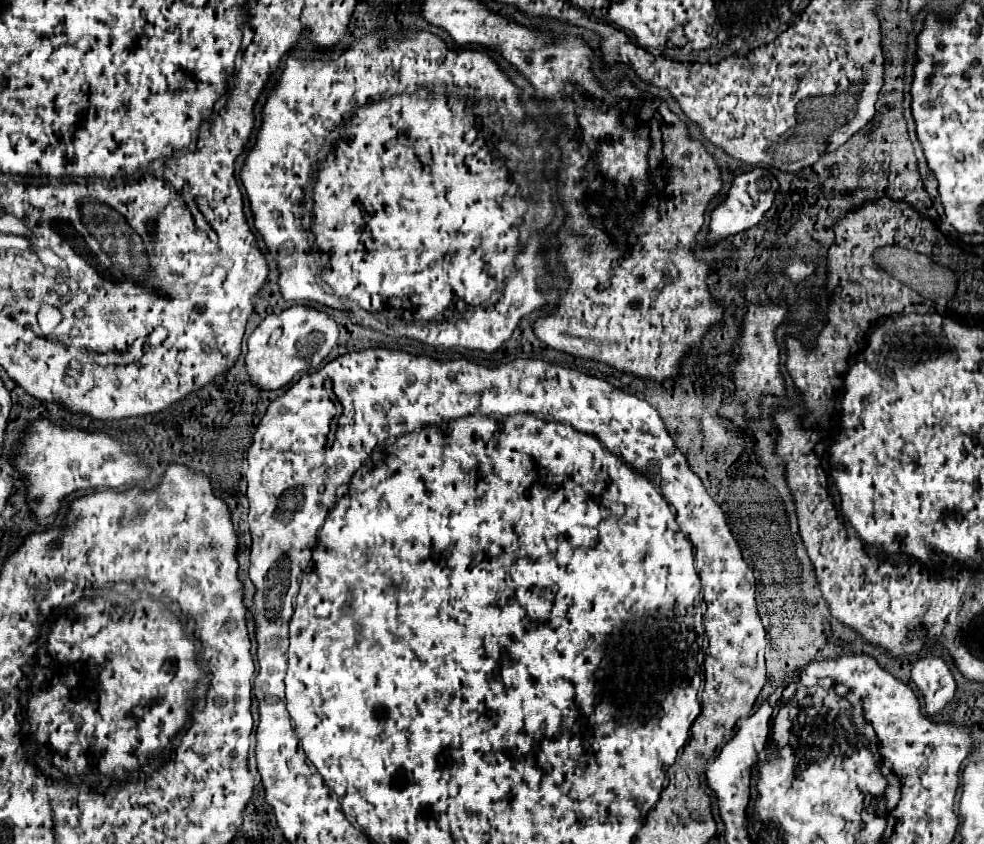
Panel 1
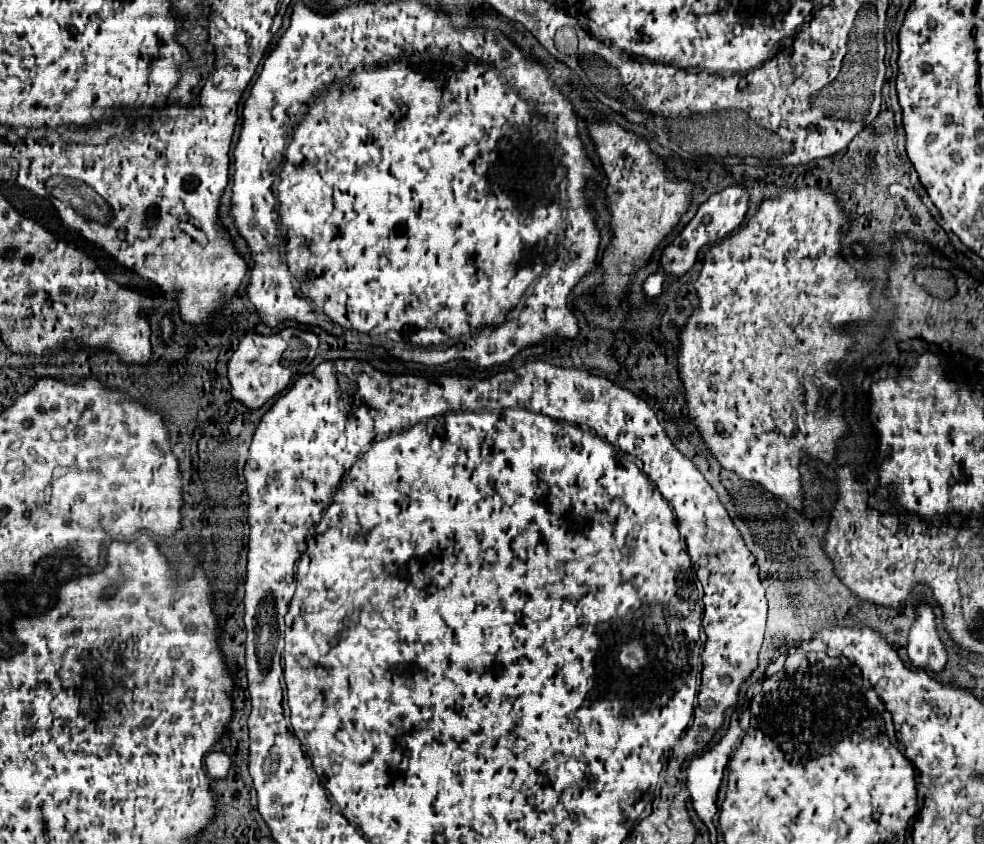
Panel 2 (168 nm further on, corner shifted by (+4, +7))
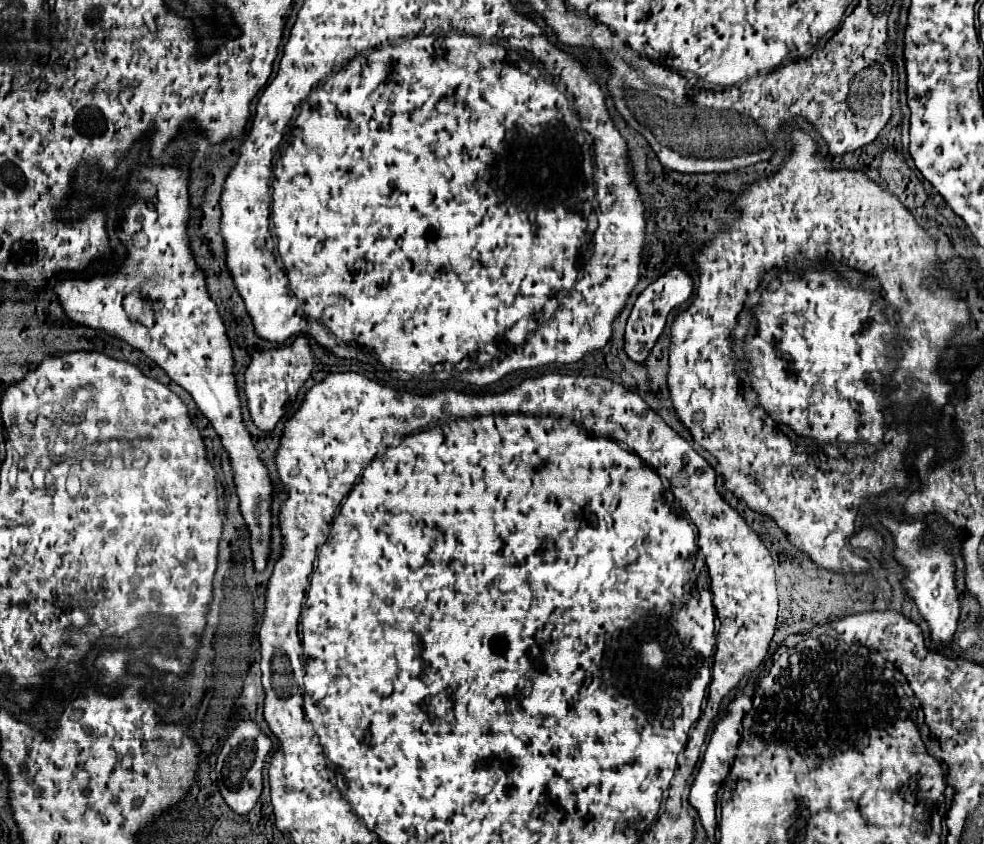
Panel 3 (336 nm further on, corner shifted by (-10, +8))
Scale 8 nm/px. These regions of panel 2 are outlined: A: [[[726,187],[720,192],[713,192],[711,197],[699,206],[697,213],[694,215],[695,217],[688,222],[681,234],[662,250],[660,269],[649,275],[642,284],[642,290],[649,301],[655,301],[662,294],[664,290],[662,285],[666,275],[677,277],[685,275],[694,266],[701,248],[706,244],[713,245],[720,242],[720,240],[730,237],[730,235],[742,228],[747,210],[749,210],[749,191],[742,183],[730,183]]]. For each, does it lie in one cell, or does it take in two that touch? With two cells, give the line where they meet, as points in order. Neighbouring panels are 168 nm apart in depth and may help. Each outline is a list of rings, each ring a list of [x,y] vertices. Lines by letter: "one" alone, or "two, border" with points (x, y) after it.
A: one

